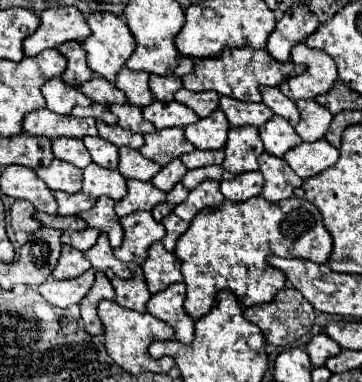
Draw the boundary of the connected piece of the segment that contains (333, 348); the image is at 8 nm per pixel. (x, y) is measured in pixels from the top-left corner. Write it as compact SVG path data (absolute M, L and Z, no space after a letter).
M326 334L314 336L314 338L308 342L308 346L306 346L306 352L308 352L310 362L312 362L314 366L324 366L324 362L326 362L330 356L338 354L340 350L342 350L342 348L340 348L334 340L330 340Z

